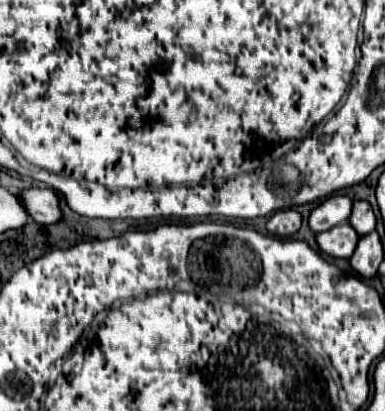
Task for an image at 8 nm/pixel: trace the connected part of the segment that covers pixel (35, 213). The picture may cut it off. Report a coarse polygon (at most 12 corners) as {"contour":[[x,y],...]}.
{"contour":[[48,187],[18,193],[40,225],[60,221],[58,197]]}

